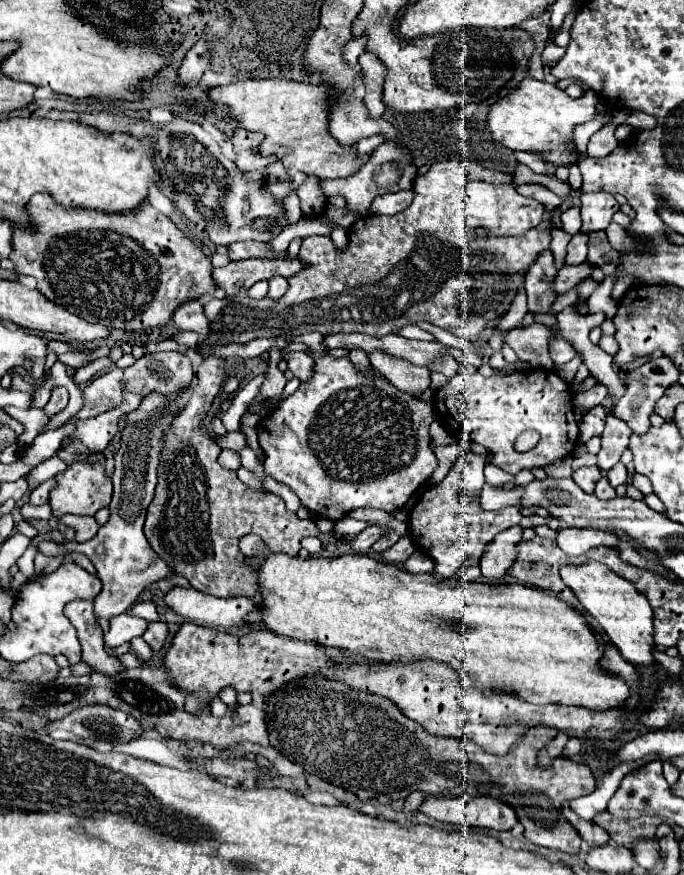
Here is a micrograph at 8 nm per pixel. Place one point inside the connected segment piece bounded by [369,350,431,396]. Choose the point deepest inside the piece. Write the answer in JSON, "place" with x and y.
{"place":[401,373]}

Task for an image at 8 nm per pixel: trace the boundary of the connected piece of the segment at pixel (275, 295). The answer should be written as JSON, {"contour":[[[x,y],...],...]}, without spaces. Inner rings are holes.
{"contour":[[[275,276],[269,280],[269,296],[271,300],[279,300],[287,292],[287,280],[281,276]]]}

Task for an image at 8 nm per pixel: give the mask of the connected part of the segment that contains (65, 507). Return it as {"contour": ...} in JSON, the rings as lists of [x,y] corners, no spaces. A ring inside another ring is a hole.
{"contour":[[[75,440],[73,444],[69,444],[67,448],[59,450],[57,456],[63,458],[65,462],[69,462],[69,468],[61,474],[55,476],[57,480],[57,486],[51,490],[49,494],[49,504],[51,504],[51,510],[53,510],[53,516],[55,518],[61,518],[63,514],[77,514],[77,516],[95,516],[97,510],[105,508],[111,500],[111,480],[105,476],[105,466],[99,464],[99,462],[71,462],[73,454],[75,452],[81,452],[85,456],[91,456],[91,452],[85,450],[85,446]]]}

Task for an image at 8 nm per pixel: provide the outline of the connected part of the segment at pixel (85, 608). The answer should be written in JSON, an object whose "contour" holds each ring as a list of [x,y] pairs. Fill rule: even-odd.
{"contour":[[[75,600],[65,606],[65,616],[71,620],[71,624],[77,628],[77,638],[83,648],[83,662],[91,666],[93,672],[115,676],[119,670],[125,670],[123,664],[111,654],[105,652],[103,646],[103,630],[97,624],[97,618],[93,614],[93,602]]]}

